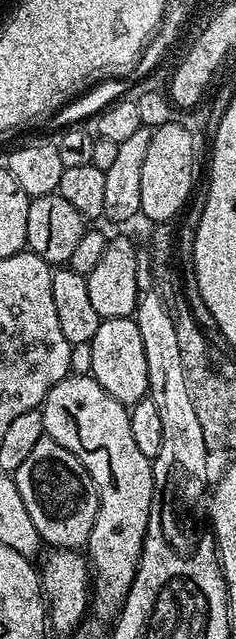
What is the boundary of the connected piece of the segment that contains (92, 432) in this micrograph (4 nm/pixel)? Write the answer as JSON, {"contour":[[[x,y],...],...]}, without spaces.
{"contour":[[[71,373],[62,378],[46,394],[46,401],[40,407],[46,434],[52,440],[56,440],[68,452],[72,452],[84,464],[88,476],[92,476],[92,484],[96,484],[98,493],[98,511],[96,512],[96,524],[92,524],[90,541],[88,543],[88,565],[93,574],[93,589],[96,591],[96,606],[93,618],[113,623],[117,619],[122,604],[126,600],[126,594],[130,590],[132,580],[138,571],[138,561],[142,555],[144,536],[148,528],[148,516],[150,505],[154,503],[154,464],[140,448],[136,448],[136,439],[132,436],[132,424],[130,412],[125,406],[121,406],[89,373]]]}

